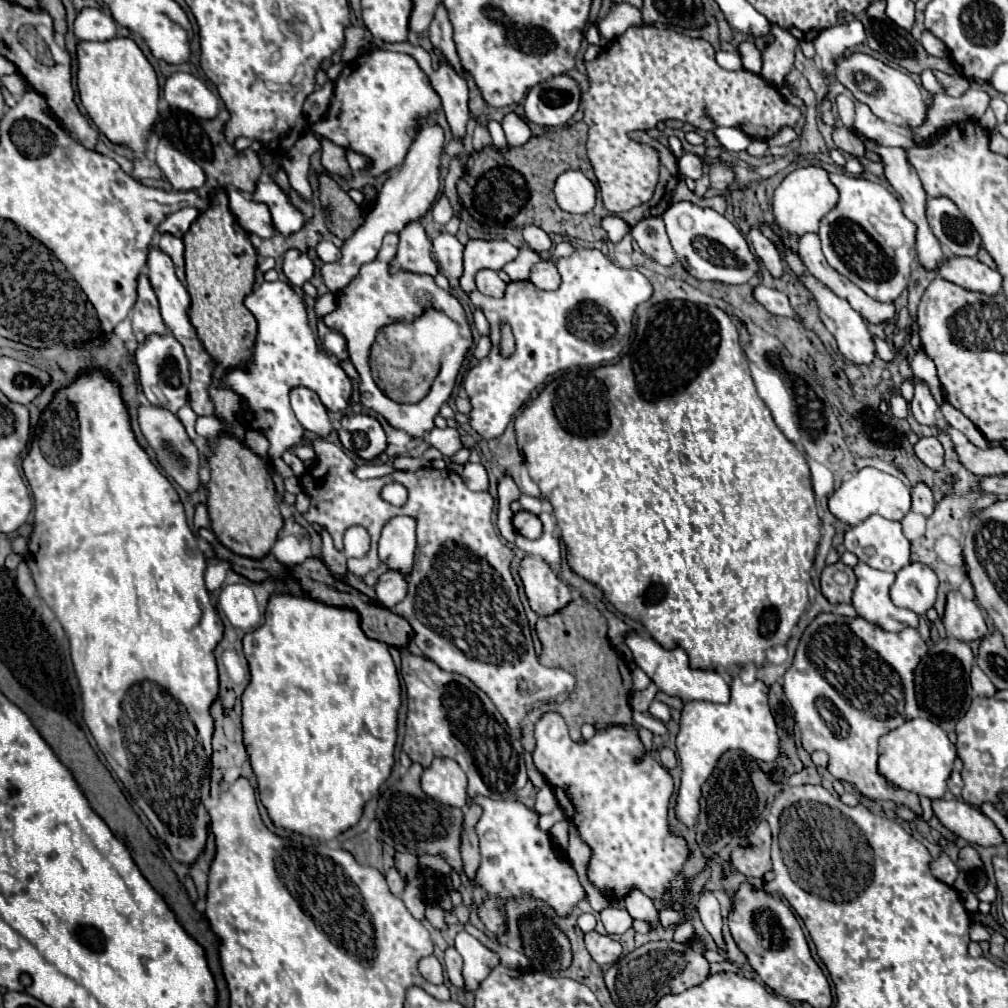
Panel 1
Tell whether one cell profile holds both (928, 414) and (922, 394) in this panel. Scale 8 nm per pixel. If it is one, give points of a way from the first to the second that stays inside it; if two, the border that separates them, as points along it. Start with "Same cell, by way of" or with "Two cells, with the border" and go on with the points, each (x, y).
Same cell, by way of (926, 404)

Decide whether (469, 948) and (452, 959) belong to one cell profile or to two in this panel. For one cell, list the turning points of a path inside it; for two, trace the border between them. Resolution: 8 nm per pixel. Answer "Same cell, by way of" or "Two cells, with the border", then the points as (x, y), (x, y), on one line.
Two cells, with the border (453, 945), (456, 947), (456, 950), (460, 953), (460, 956), (463, 960), (462, 976), (464, 979), (464, 987), (462, 991)

